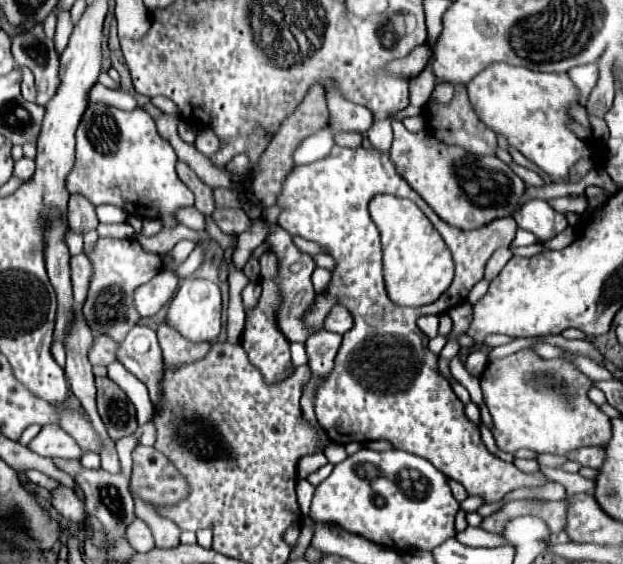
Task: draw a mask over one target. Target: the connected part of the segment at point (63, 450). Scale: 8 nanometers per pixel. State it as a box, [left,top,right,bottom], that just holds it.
[30,426,82,458]

